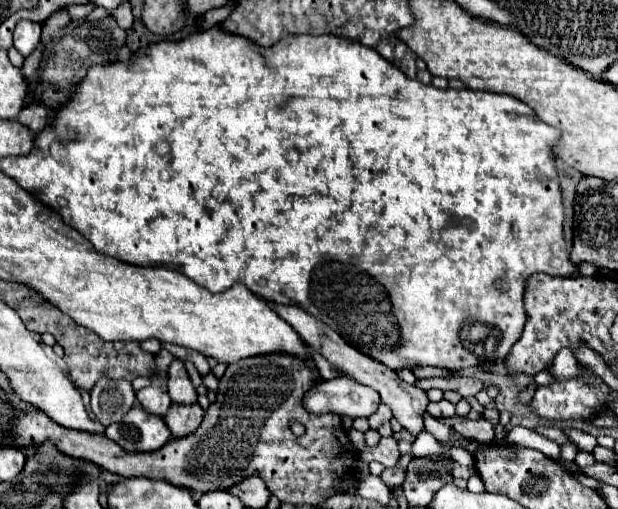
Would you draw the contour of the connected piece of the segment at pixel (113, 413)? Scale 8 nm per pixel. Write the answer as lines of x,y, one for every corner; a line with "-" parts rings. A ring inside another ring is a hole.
99,380
91,390
91,410
103,426
121,422
133,408
135,390
127,380

